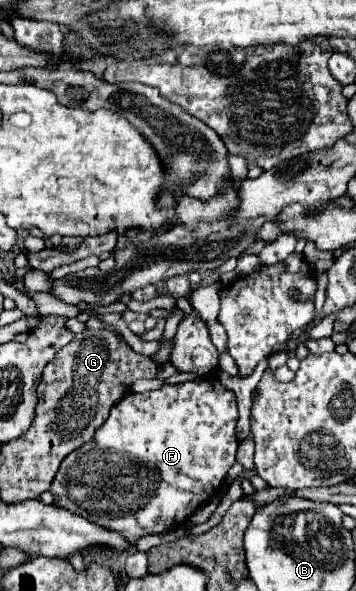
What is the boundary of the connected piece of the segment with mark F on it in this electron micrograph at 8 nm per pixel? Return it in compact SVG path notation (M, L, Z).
M216 378L200 382L182 382L176 386L162 386L150 392L130 392L108 420L96 430L94 440L74 450L60 464L52 480L54 504L62 506L86 520L120 532L130 544L146 534L160 534L164 530L182 526L210 496L214 496L232 462L236 460L238 408L234 392L226 390Z

